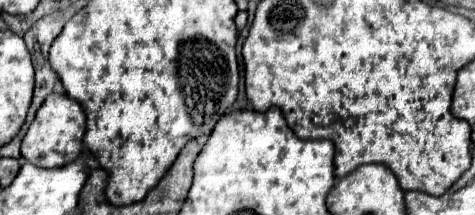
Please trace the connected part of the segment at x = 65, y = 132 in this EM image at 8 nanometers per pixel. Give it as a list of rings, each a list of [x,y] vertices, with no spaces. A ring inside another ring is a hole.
[[[52,94],[48,96],[48,100],[44,100],[40,112],[36,112],[36,118],[32,120],[22,140],[22,158],[42,168],[60,168],[76,160],[76,156],[80,156],[80,152],[84,150],[82,144],[84,132],[86,132],[86,114],[82,106],[66,94]]]

